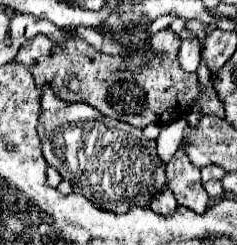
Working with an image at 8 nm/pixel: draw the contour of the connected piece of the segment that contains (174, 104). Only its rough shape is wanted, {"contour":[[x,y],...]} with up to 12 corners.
{"contour":[[172,30],[140,74],[84,40],[26,40],[16,60],[38,90],[138,128],[164,124],[168,162],[200,96]]}

